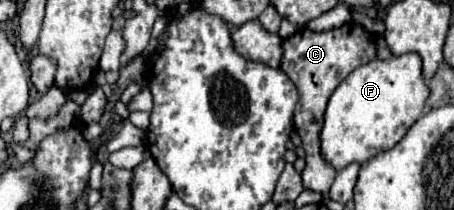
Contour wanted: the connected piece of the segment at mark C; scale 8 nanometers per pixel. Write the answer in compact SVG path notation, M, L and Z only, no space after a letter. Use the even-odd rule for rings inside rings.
M351 21L345 23L339 29L331 29L325 33L313 33L307 29L297 31L293 37L283 41L283 61L281 71L289 75L289 79L297 85L301 99L295 109L295 131L299 133L305 149L305 161L307 167L301 173L305 189L327 193L329 185L333 183L333 177L337 175L337 169L323 159L321 153L321 127L323 127L323 113L327 107L329 97L337 89L337 85L359 65L369 63L377 57L377 45L375 35L365 31L359 23Z

